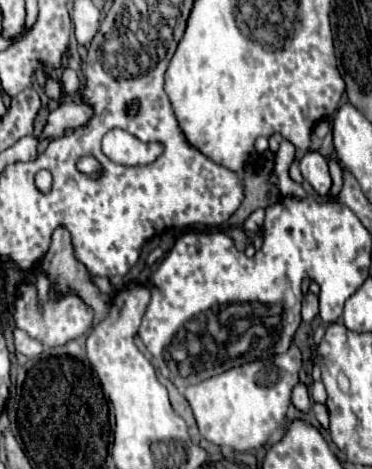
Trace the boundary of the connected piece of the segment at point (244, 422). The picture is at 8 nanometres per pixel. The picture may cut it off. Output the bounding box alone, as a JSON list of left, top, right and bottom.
[185,345,301,451]

